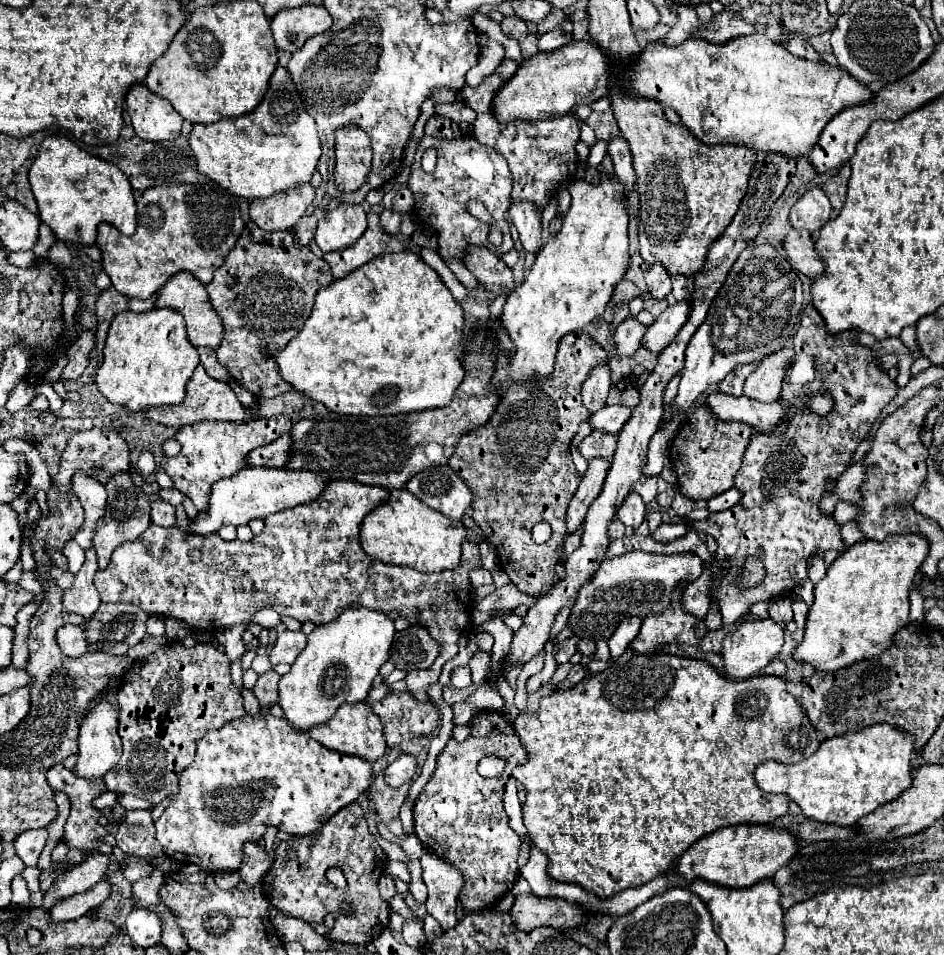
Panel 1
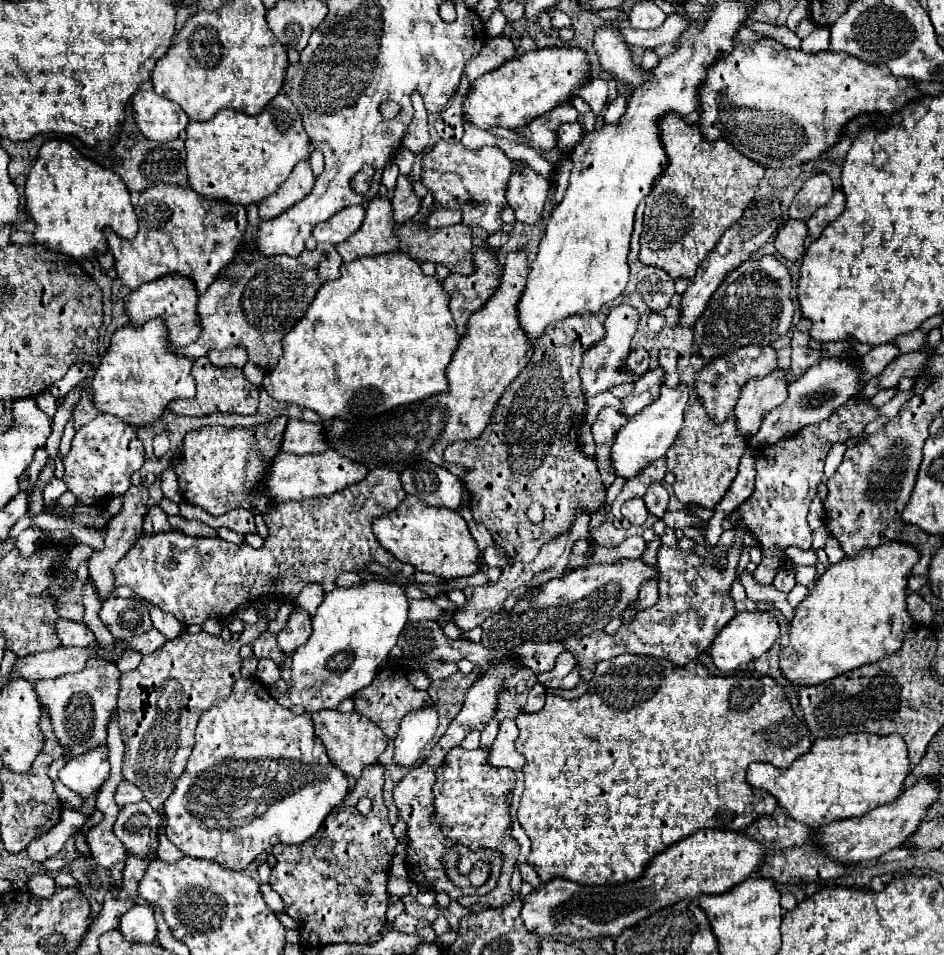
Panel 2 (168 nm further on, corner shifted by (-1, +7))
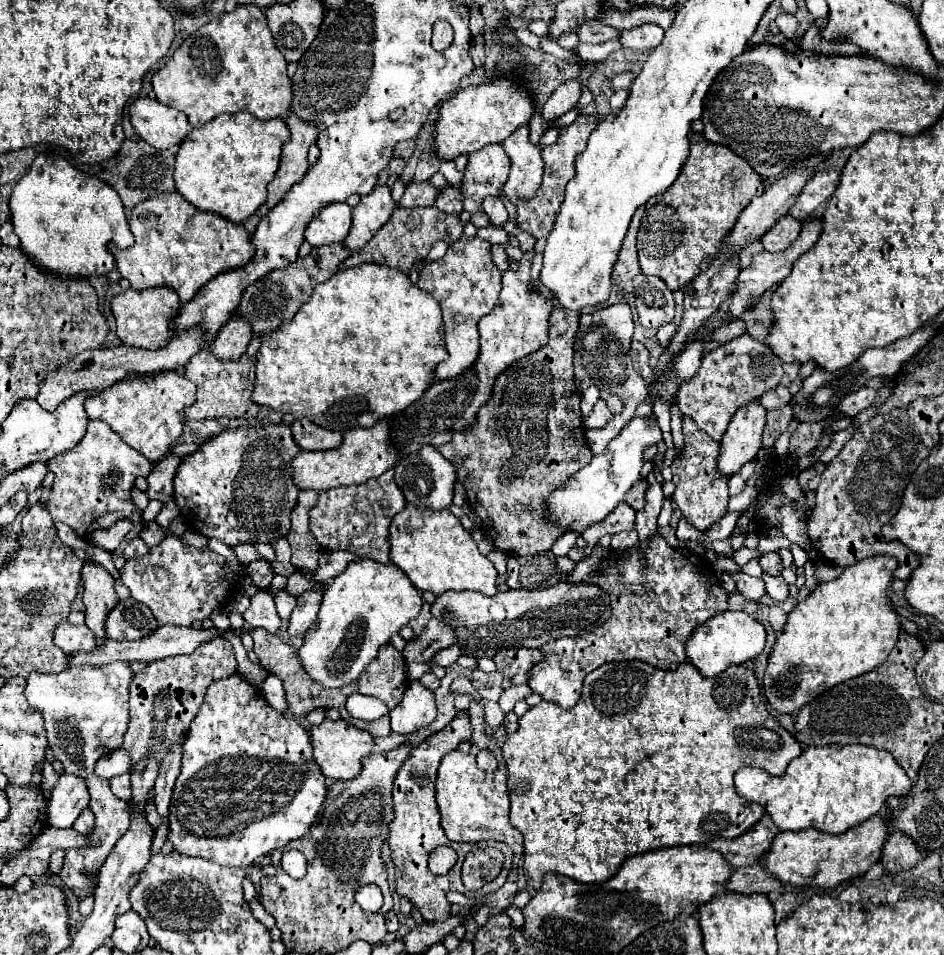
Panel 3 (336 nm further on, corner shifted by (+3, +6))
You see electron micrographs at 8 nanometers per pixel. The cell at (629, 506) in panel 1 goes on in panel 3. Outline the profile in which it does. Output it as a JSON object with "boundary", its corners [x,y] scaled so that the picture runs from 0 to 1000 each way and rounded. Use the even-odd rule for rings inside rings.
{"boundary":[[[657,527],[653,531],[653,535],[648,535],[648,539],[644,539],[644,543],[638,543],[636,548],[629,550],[629,556],[627,556],[627,552],[623,552],[619,556],[623,575],[627,577],[629,569],[642,558],[650,560],[650,558],[657,558],[657,556],[669,556],[672,550],[674,550],[672,546],[674,546],[674,535],[669,535],[669,531],[665,527]]]}

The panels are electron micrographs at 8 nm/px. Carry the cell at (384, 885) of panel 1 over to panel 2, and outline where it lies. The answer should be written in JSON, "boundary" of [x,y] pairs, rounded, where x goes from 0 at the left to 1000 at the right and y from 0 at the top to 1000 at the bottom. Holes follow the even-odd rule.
{"boundary":[[[413,940],[413,951],[411,951],[411,955],[409,955],[409,961],[411,961],[411,965],[415,968],[424,957],[428,955],[428,947],[426,947],[426,942],[424,940]]]}

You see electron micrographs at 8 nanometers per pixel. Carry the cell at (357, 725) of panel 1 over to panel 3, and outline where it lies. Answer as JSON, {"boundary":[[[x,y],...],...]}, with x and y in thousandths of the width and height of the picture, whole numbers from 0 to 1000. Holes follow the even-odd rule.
{"boundary":[[[343,753],[339,759],[328,761],[328,772],[331,772],[331,780],[333,780],[333,795],[339,801],[341,809],[350,816],[373,816],[381,809],[383,803],[383,793],[394,788],[396,782],[396,772],[386,765],[379,763],[362,753],[352,755],[352,753]]]}

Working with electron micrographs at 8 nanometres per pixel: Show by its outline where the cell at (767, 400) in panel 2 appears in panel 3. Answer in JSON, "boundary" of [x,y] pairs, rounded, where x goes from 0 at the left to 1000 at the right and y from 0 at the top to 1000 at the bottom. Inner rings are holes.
{"boundary":[[[797,418],[788,426],[782,426],[763,462],[765,466],[761,479],[763,495],[773,499],[792,481],[801,479],[807,462],[807,451],[811,445],[811,432],[814,432],[811,426],[803,418]]]}

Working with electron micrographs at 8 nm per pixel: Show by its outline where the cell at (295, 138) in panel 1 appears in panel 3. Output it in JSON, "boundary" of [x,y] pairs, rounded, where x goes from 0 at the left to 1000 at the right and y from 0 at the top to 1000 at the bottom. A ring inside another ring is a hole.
{"boundary":[[[265,118],[231,120],[218,131],[203,135],[191,150],[184,177],[186,198],[212,221],[225,221],[256,234],[282,213],[282,196],[297,175],[299,154],[305,146],[307,135],[297,123],[275,127]]]}

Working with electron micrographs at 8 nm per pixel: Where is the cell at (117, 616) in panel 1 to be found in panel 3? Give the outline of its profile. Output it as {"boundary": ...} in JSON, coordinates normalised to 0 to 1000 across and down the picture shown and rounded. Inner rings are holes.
{"boundary":[[[142,627],[125,629],[123,636],[112,646],[112,665],[117,669],[148,669],[153,665],[159,665],[167,652],[153,636],[153,631],[144,631]]]}

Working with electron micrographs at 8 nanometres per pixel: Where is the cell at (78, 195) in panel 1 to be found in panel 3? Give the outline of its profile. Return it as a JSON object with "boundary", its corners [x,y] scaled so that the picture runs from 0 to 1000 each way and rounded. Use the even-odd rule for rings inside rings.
{"boundary":[[[44,159],[36,166],[30,181],[17,192],[13,200],[11,223],[15,242],[21,248],[21,261],[34,269],[36,275],[44,275],[49,284],[59,284],[61,288],[112,288],[121,280],[121,269],[112,257],[121,252],[127,261],[136,261],[142,254],[142,246],[136,240],[136,229],[131,225],[131,215],[123,200],[108,187],[76,175],[66,162],[59,160]]]}

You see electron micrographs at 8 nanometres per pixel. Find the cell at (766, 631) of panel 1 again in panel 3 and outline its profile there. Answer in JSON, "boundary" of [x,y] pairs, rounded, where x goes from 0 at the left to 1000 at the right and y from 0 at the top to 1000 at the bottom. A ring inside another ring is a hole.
{"boundary":[[[767,640],[750,652],[742,654],[737,663],[733,663],[733,669],[729,669],[729,692],[746,707],[746,709],[758,709],[765,703],[769,703],[773,696],[786,696],[799,688],[803,688],[811,673],[811,659],[809,654],[794,646],[788,640]]]}

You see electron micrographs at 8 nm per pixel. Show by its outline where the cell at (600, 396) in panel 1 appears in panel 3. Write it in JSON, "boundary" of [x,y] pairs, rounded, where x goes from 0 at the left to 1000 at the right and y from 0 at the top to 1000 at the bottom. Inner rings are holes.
{"boundary":[[[655,317],[648,321],[640,321],[629,328],[617,328],[614,342],[610,349],[608,359],[608,395],[612,407],[621,407],[625,403],[633,405],[636,409],[646,409],[655,414],[660,420],[659,432],[650,436],[638,449],[623,449],[621,464],[623,470],[631,476],[638,474],[646,460],[650,460],[661,443],[665,443],[673,436],[675,425],[682,421],[686,415],[686,401],[681,395],[669,386],[667,378],[667,355],[672,349],[672,332],[665,317]]]}

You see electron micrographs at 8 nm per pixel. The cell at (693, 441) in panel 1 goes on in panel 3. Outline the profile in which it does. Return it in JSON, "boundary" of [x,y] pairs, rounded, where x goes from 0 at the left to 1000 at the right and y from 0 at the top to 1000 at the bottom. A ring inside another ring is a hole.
{"boundary":[[[727,435],[722,437],[722,453],[725,453],[725,470],[722,476],[714,481],[712,493],[714,493],[714,508],[716,514],[712,518],[714,527],[720,531],[722,539],[727,541],[729,548],[739,552],[742,556],[750,554],[756,546],[769,539],[771,531],[771,499],[763,497],[761,493],[761,474],[763,474],[763,464],[750,458],[744,449],[737,447],[733,439]]]}

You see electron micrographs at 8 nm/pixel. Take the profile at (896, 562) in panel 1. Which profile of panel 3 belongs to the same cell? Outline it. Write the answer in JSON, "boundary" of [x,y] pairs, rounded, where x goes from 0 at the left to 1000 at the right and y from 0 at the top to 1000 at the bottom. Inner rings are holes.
{"boundary":[[[926,581],[913,585],[911,590],[894,596],[890,604],[869,610],[850,631],[845,631],[835,642],[833,657],[816,684],[809,707],[809,728],[822,745],[843,747],[852,736],[860,734],[875,721],[903,709],[915,707],[939,692],[941,684],[949,677],[953,665],[953,644],[945,638],[941,625],[941,617],[947,608],[949,594],[949,585],[941,581]]]}

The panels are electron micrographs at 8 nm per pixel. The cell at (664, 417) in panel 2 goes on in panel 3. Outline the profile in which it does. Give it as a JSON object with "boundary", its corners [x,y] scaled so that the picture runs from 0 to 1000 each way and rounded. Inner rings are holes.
{"boundary":[[[689,432],[686,437],[676,437],[676,435],[669,437],[667,443],[655,453],[655,458],[650,458],[644,464],[640,474],[629,476],[627,483],[619,491],[614,491],[606,504],[600,506],[597,512],[587,514],[578,523],[583,541],[589,548],[593,548],[597,554],[612,558],[617,558],[627,548],[640,543],[655,527],[661,525],[669,508],[680,502],[678,491],[682,487],[682,472],[686,468],[697,468],[699,464],[701,464],[701,451],[697,447],[693,432]]]}

